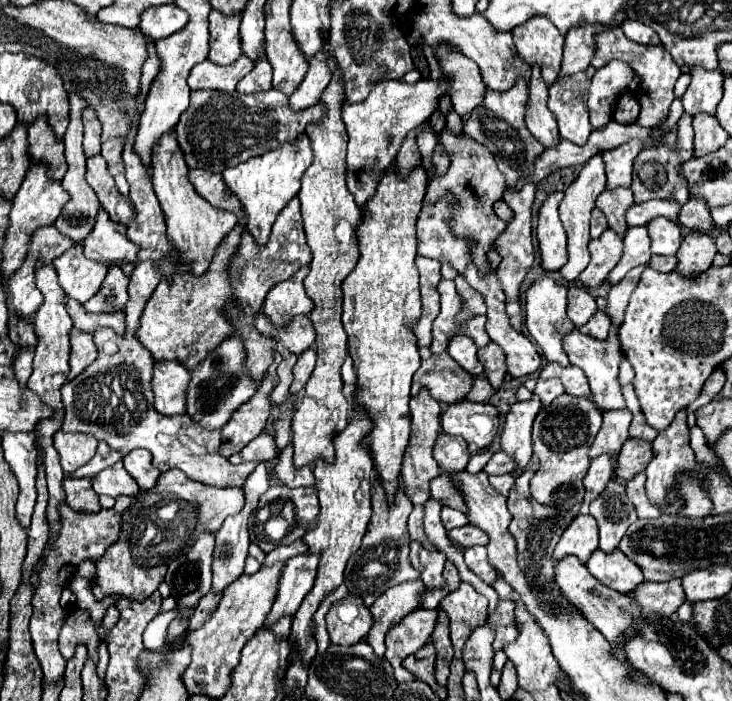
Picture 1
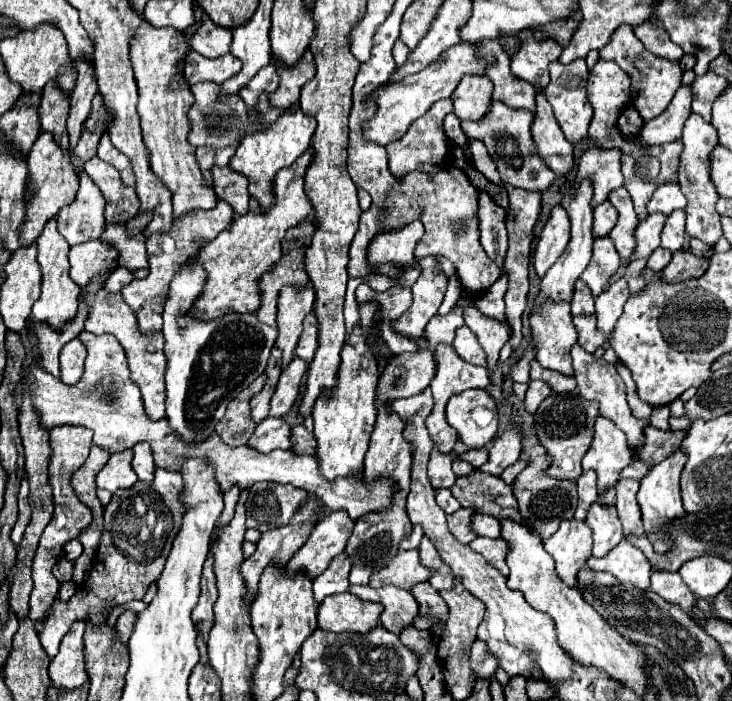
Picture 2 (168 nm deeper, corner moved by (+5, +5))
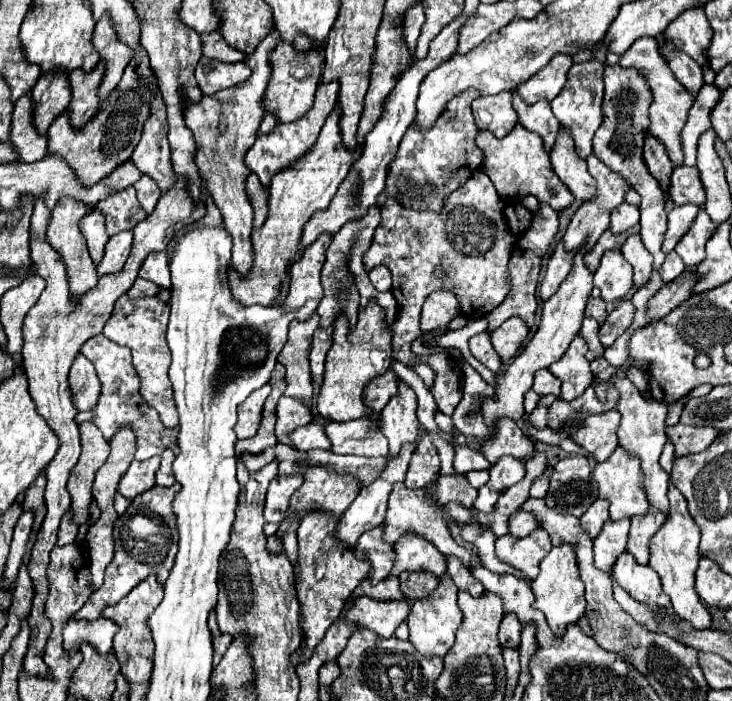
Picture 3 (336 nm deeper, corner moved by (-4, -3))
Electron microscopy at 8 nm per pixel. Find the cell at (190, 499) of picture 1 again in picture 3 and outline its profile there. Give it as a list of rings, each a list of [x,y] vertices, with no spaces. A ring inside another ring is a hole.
[[[174,483],[172,487],[154,485],[150,491],[132,499],[128,507],[128,517],[126,513],[118,517],[118,521],[114,523],[114,551],[116,553],[114,553],[112,563],[106,567],[104,585],[90,595],[90,599],[78,613],[72,615],[76,621],[98,619],[104,607],[116,605],[124,595],[128,595],[140,581],[144,581],[150,575],[156,575],[160,585],[166,583],[168,573],[174,565],[176,551],[178,551],[176,515],[172,511],[172,501],[176,497],[176,491],[180,491],[180,483]],[[142,539],[154,545],[142,545]]]

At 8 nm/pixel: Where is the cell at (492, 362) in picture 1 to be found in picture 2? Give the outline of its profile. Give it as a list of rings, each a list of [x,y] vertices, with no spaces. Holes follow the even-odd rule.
[[[473,305],[463,311],[463,319],[465,319],[465,325],[477,335],[479,343],[483,345],[483,349],[487,353],[487,365],[489,365],[489,369],[493,369],[497,365],[497,361],[499,361],[501,347],[511,337],[511,327],[507,323],[501,323],[501,321],[497,321],[493,317],[483,315]]]

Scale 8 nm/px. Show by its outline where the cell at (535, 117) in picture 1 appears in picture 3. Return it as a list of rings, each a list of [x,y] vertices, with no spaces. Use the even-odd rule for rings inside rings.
[[[560,127],[556,143],[550,151],[550,163],[558,179],[572,191],[576,199],[588,201],[596,195],[596,181],[588,173],[586,161],[576,155],[568,127]]]

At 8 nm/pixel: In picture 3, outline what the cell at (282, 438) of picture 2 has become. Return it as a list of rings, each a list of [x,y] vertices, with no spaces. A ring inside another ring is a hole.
[[[304,425],[298,427],[296,431],[292,431],[290,437],[290,445],[298,451],[310,451],[310,449],[330,449],[328,437],[324,435],[324,427],[322,425]]]

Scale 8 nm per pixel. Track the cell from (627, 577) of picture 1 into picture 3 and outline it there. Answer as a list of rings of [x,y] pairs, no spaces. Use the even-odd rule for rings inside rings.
[[[622,553],[616,559],[612,567],[612,579],[640,603],[650,607],[670,607],[670,599],[662,591],[662,583],[656,571],[652,571],[648,565],[636,563],[634,555],[630,553]]]

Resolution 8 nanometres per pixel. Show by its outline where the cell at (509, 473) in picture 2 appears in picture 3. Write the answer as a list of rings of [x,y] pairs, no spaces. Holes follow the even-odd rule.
[[[546,469],[544,475],[538,477],[538,479],[532,483],[532,487],[530,487],[530,497],[544,497],[544,495],[546,495],[546,491],[548,491],[548,475],[550,475],[550,471]]]

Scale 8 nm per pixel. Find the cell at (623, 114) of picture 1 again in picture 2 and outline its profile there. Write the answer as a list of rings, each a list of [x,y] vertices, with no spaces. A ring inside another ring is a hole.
[[[627,107],[625,111],[623,111],[623,115],[619,117],[619,129],[621,129],[621,133],[627,137],[627,139],[631,139],[631,137],[637,137],[639,135],[639,131],[641,131],[641,127],[643,127],[643,119],[641,119],[641,115],[635,111],[635,107]]]

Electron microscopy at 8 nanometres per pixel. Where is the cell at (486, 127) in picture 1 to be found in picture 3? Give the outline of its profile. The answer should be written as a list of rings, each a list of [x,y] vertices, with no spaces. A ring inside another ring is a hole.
[[[516,123],[514,129],[502,139],[494,137],[490,131],[478,131],[476,145],[484,153],[484,173],[490,177],[500,197],[520,199],[524,195],[534,195],[540,203],[548,203],[556,211],[566,209],[574,201],[574,195],[568,191],[568,187],[564,187],[564,183],[552,171],[540,135],[528,131],[520,123]]]

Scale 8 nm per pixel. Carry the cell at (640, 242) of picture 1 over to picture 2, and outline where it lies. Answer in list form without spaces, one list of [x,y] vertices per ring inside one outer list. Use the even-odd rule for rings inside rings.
[[[653,213],[643,223],[637,225],[637,231],[635,231],[637,249],[635,249],[635,255],[631,257],[631,261],[633,259],[647,259],[659,247],[659,243],[661,243],[659,235],[665,225],[665,219],[667,219],[667,215]]]

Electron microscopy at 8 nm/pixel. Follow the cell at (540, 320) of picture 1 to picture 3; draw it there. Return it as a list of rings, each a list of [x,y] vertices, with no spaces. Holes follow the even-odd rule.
[[[576,335],[576,339],[570,343],[562,359],[548,367],[562,381],[560,399],[572,401],[574,397],[582,395],[584,389],[592,383],[590,361],[586,359],[586,351],[588,351],[588,343],[584,343],[584,339]]]

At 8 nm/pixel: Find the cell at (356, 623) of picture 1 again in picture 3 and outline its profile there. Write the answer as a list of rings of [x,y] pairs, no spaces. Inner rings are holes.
[[[356,597],[344,615],[348,623],[354,623],[358,629],[368,629],[388,639],[408,613],[410,605],[406,601],[374,601],[370,597]]]

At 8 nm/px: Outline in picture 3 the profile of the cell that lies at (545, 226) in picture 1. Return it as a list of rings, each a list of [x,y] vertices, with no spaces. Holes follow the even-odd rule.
[[[558,243],[558,247],[554,249],[550,261],[548,261],[548,269],[546,269],[546,277],[540,285],[540,295],[542,299],[548,299],[558,285],[564,281],[564,277],[570,273],[572,267],[572,257],[576,255],[576,251],[566,251],[564,243]]]

